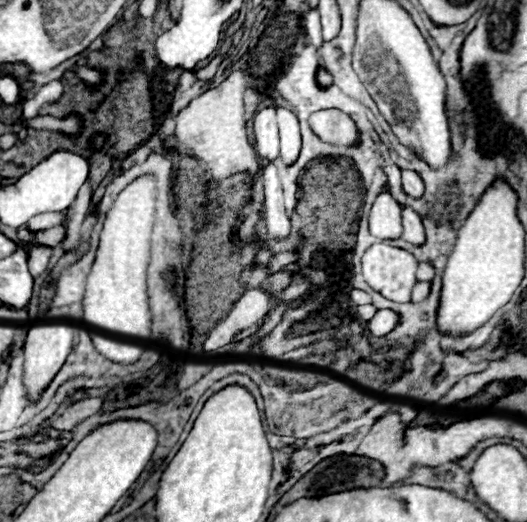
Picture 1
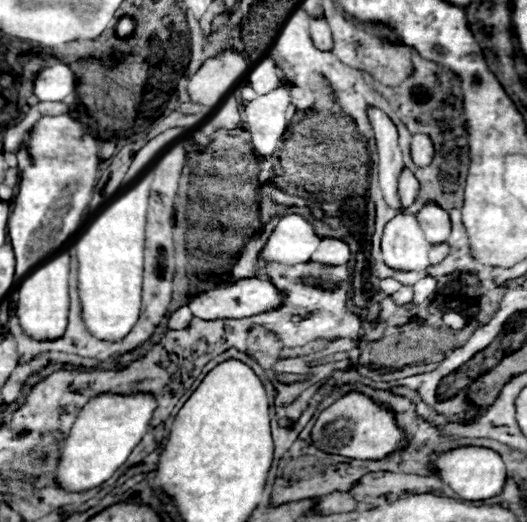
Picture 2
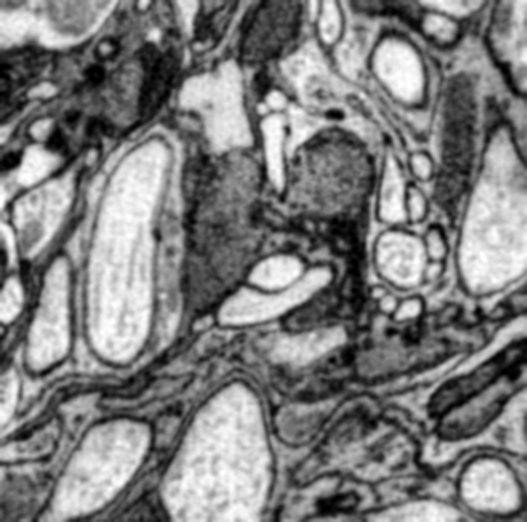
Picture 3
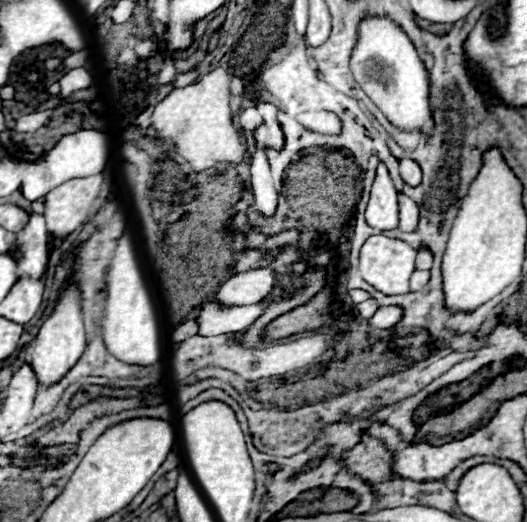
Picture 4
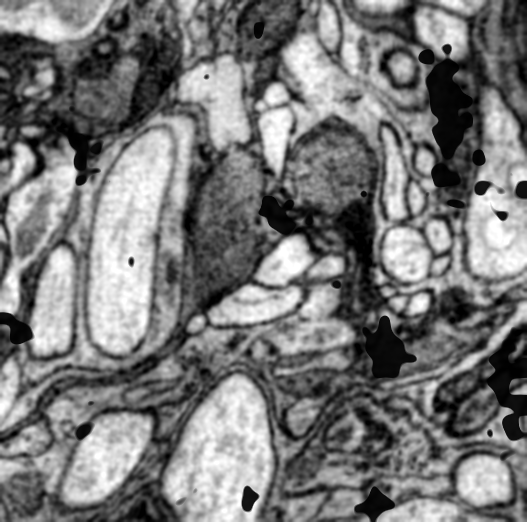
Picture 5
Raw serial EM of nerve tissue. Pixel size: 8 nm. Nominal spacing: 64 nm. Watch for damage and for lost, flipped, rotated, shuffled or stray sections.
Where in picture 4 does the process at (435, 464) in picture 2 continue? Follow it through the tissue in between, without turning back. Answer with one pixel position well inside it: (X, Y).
(486, 493)

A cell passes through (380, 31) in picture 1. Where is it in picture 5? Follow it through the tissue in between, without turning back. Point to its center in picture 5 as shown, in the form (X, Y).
(402, 65)

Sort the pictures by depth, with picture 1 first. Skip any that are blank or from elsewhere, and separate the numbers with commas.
1, 4, 3, 5, 2

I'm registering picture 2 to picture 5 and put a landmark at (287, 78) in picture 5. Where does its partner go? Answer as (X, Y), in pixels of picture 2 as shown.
(277, 70)

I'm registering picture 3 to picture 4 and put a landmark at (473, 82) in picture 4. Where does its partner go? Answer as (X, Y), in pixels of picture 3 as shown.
(480, 79)

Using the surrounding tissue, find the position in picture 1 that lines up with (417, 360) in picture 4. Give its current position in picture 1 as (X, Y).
(424, 371)

